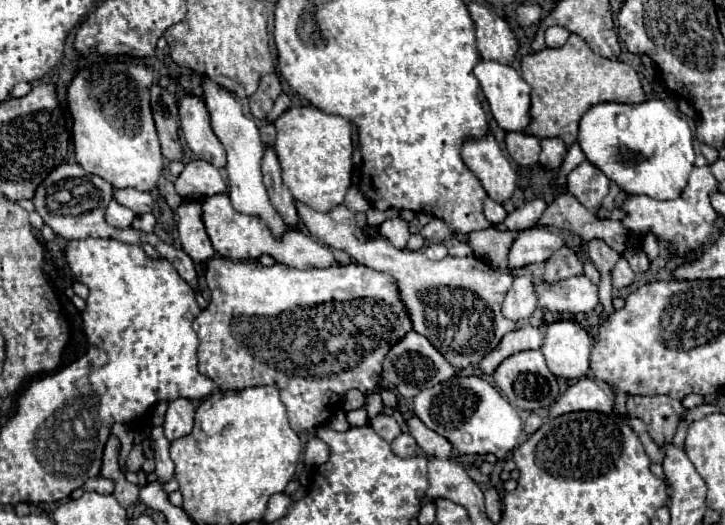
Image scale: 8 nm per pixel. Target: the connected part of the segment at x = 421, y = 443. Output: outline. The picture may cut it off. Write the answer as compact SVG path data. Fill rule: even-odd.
M409 416L407 426L409 426L409 434L417 440L417 446L427 456L437 456L437 458L449 458L451 456L453 446L449 444L449 440L439 436L433 430L429 430L417 416Z

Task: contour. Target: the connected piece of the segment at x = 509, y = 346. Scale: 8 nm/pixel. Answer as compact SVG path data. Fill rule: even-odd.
M523 324L517 330L505 334L503 340L499 342L499 346L491 354L487 354L487 358L483 358L479 368L485 374L493 374L495 368L511 354L517 354L521 350L539 350L543 346L543 336L545 336L545 332L541 326Z

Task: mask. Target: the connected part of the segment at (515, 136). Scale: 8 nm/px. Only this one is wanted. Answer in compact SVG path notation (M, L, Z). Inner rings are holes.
M507 132L505 134L505 146L513 160L517 160L523 166L537 166L541 144L537 136L531 136L527 132Z

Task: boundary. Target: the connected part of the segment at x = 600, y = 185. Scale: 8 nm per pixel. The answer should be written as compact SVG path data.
M587 160L571 170L567 178L569 194L573 194L593 214L601 208L603 198L609 194L609 184L611 180Z

